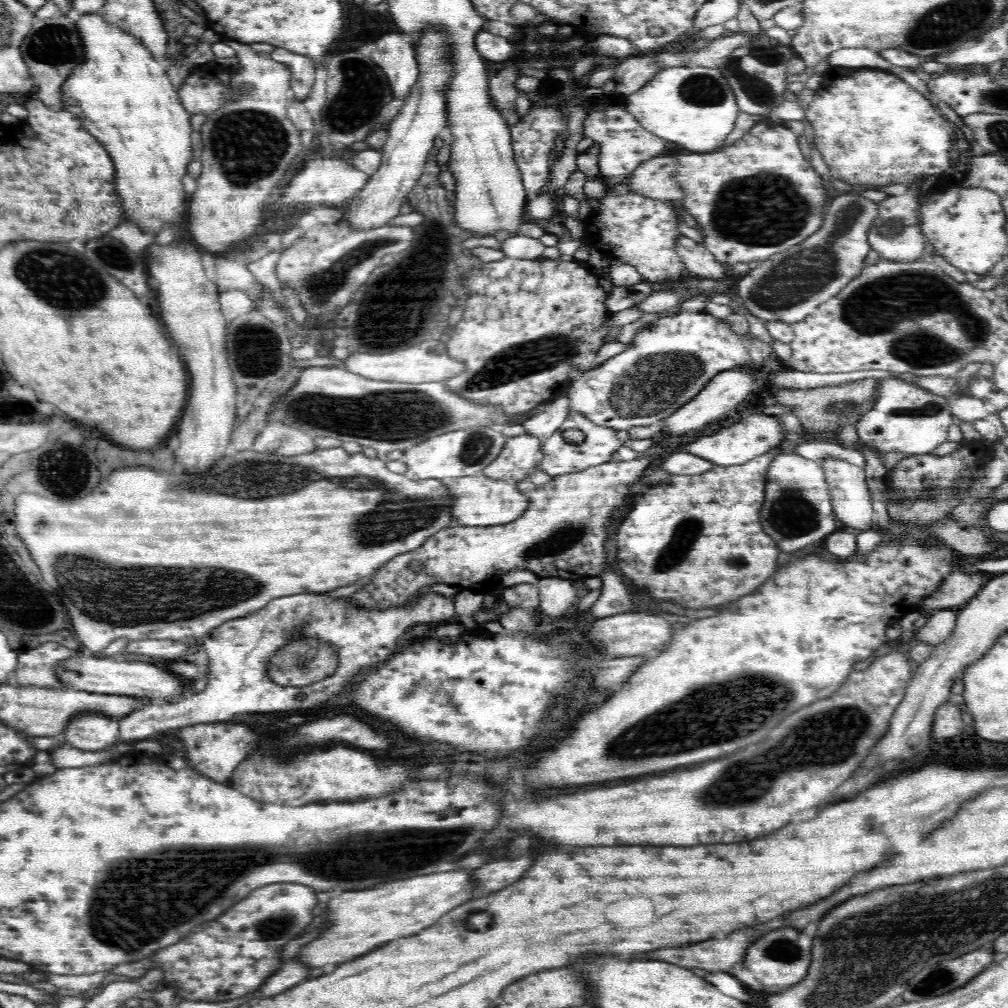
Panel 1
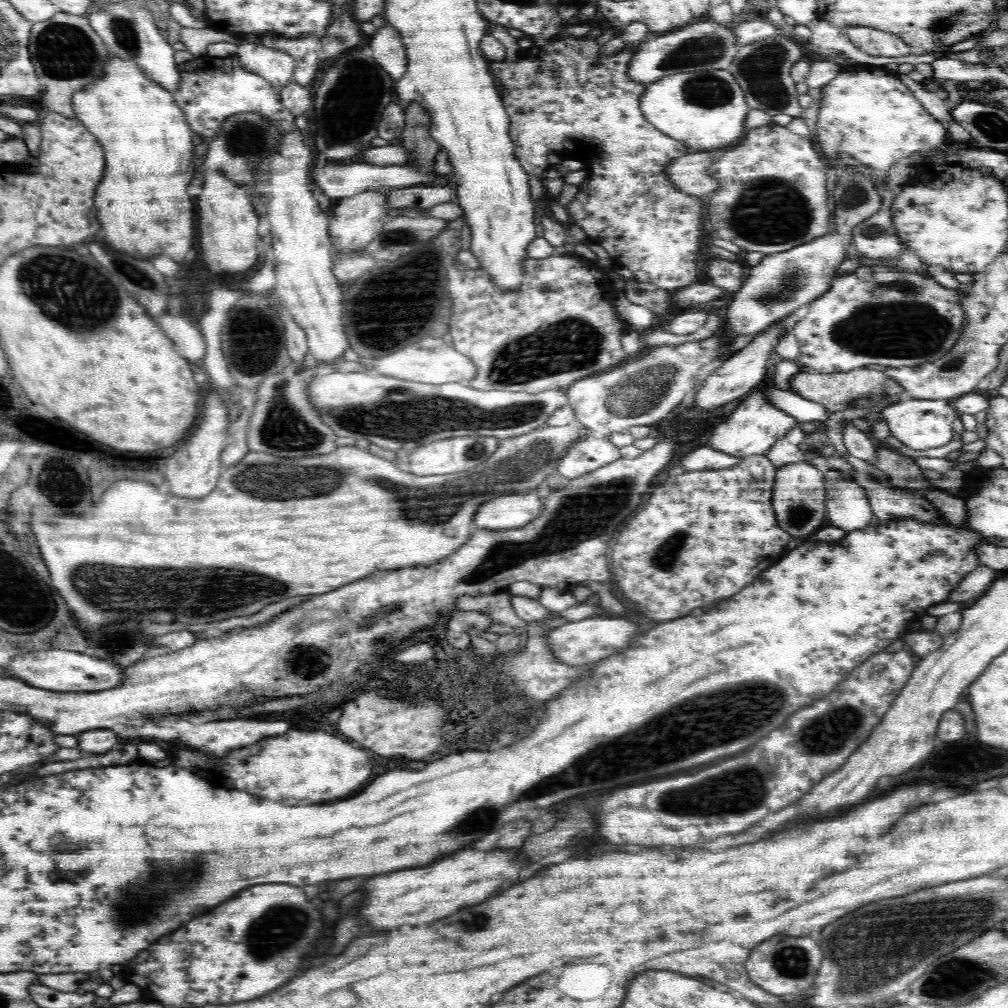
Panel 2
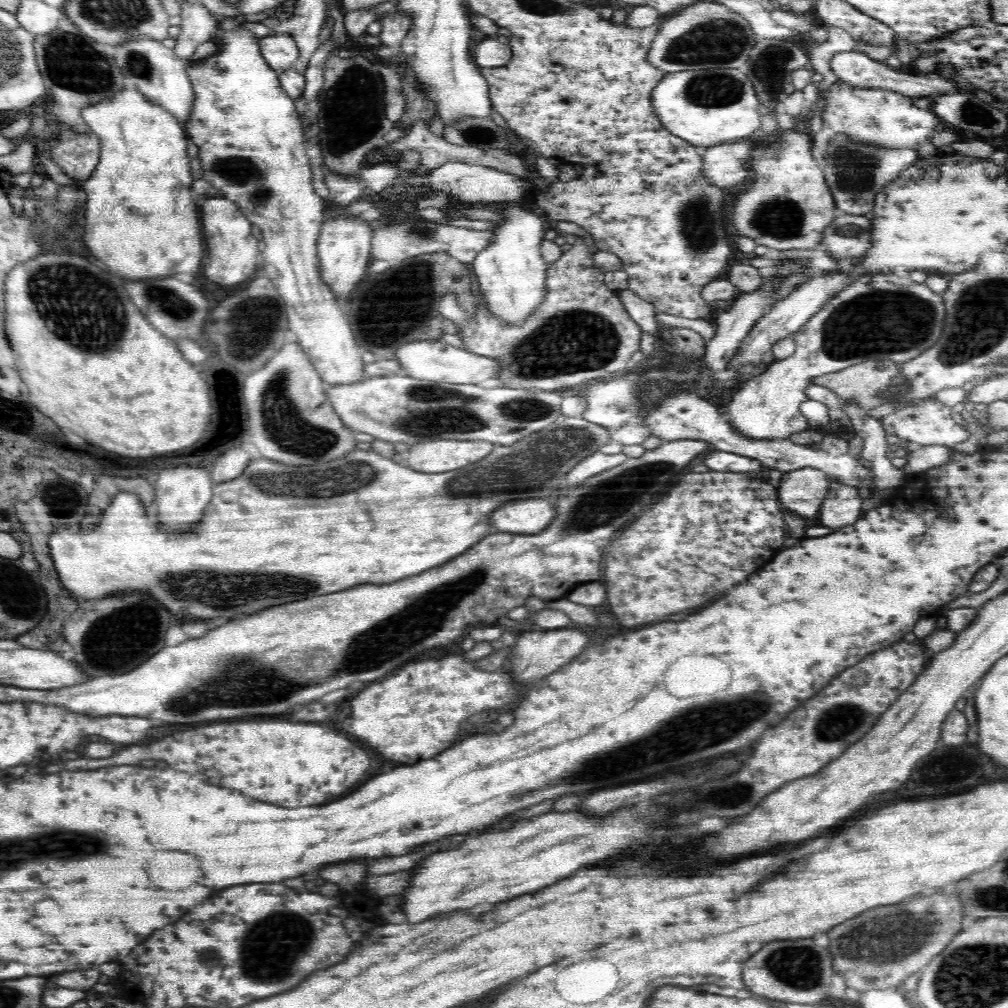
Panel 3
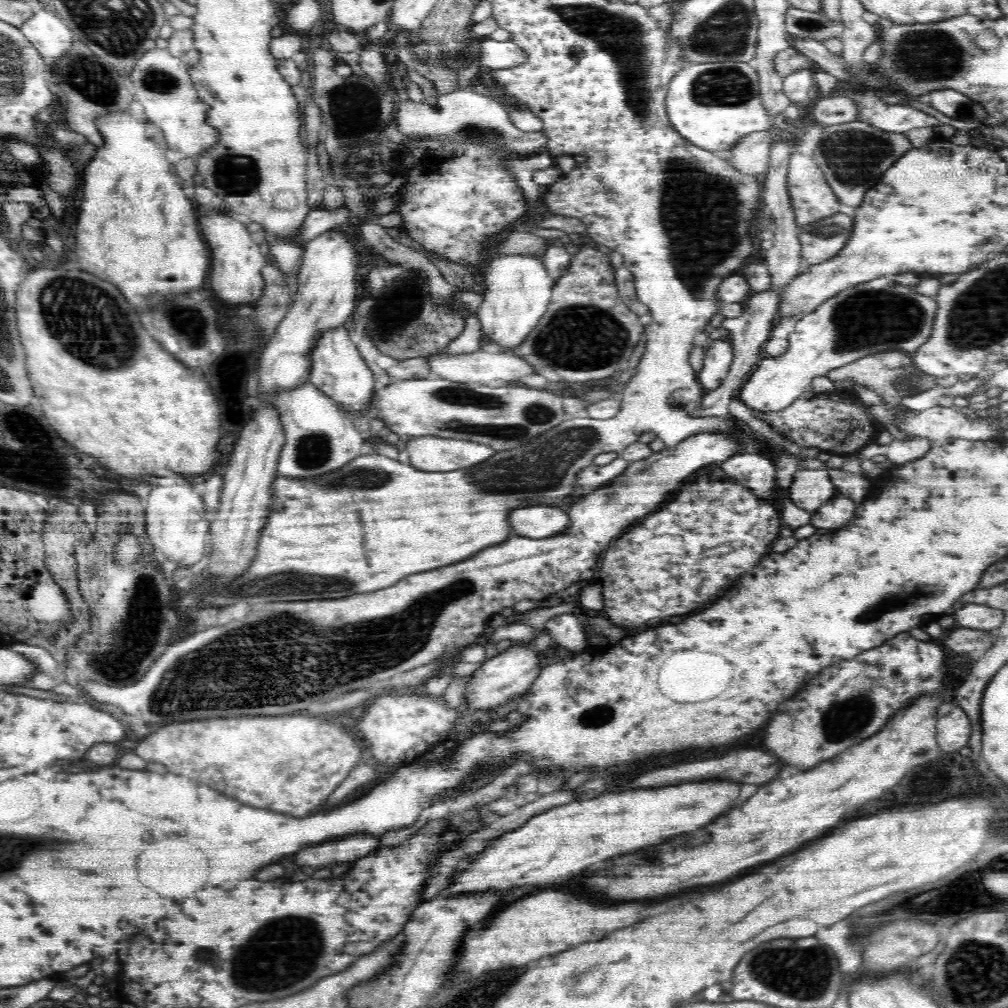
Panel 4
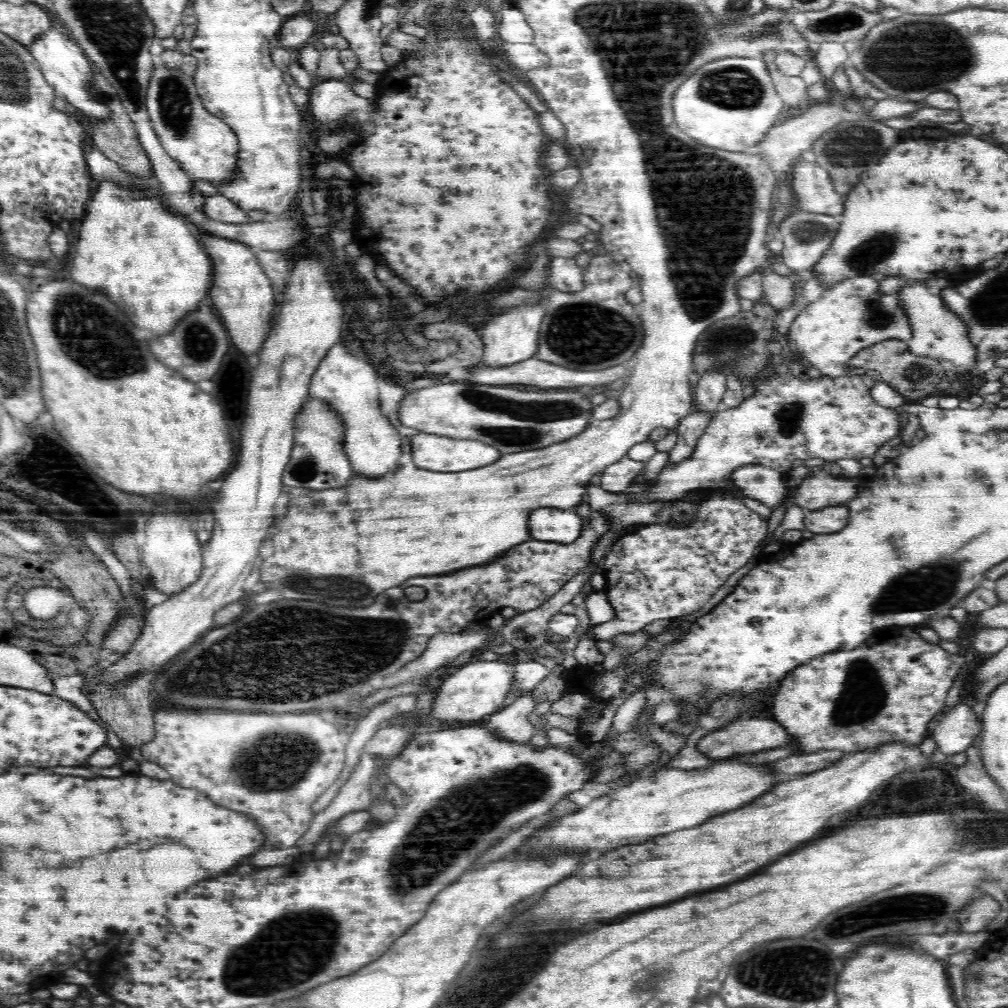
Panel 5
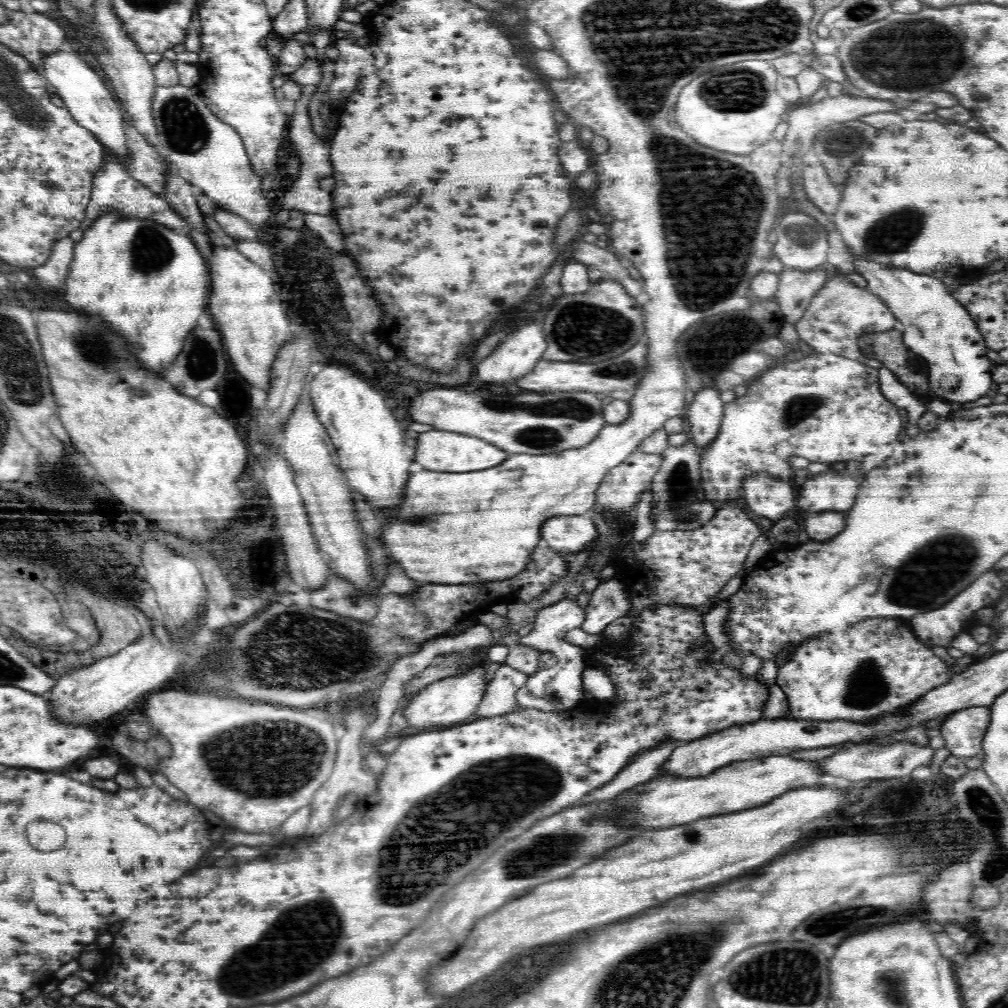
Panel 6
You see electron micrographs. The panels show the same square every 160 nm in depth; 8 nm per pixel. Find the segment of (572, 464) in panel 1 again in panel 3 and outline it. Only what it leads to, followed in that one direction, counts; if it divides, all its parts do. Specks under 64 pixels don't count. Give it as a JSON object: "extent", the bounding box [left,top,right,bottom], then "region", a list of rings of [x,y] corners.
{"extent":[565,452,627,486],"region":[[[594,452],[592,456],[586,456],[565,476],[568,485],[580,486],[584,480],[596,476],[602,471],[620,466],[626,462],[627,457],[623,454],[602,454],[602,452]]]}

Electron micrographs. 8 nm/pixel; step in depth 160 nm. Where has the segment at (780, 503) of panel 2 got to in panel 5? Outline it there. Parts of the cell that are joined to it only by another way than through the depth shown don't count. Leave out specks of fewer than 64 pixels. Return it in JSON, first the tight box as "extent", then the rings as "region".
{"extent":[796,471,856,510],"region":[[[826,471],[816,472],[806,478],[796,492],[796,504],[808,510],[820,510],[824,506],[844,504],[846,500],[856,498],[856,482],[836,480],[846,476],[830,476]]]}

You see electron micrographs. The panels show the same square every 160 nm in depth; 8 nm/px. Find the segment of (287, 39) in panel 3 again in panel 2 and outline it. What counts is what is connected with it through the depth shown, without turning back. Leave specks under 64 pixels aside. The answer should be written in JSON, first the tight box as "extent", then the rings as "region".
{"extent":[236,43,296,91],"region":[[[242,43],[236,55],[244,70],[264,77],[278,91],[292,82],[296,61],[283,50],[266,48],[261,43]]]}

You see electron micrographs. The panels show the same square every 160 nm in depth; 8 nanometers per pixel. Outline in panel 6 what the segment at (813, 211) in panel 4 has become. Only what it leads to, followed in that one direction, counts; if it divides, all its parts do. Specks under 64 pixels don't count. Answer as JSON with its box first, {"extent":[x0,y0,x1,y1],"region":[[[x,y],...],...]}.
{"extent":[801,164,842,214],"region":[[[822,164],[801,168],[803,189],[807,199],[825,214],[834,214],[842,198],[842,186],[834,184]]]}

